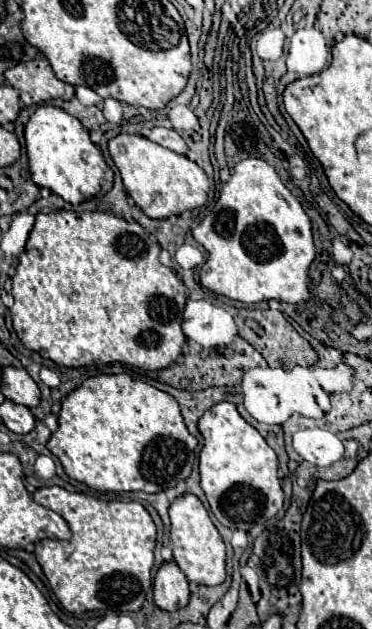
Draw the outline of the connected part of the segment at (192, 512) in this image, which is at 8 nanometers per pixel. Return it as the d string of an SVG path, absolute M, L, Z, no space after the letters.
M183 494L169 506L171 530L169 542L173 548L173 558L177 566L183 570L185 578L193 584L201 586L217 586L225 580L225 544L213 526L205 506L193 494Z

